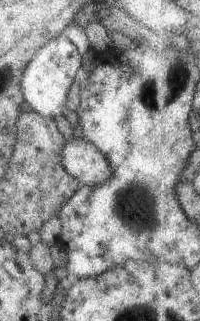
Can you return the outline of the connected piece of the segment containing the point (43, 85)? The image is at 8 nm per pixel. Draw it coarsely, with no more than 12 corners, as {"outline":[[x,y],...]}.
{"outline":[[64,34],[48,40],[20,74],[25,107],[64,115],[83,56]]}

